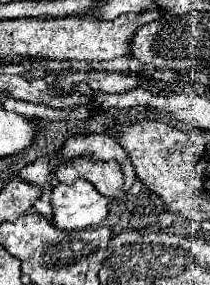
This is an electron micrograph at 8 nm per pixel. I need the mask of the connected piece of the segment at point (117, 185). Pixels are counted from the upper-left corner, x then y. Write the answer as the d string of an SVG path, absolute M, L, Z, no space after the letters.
M75 157L69 163L61 163L53 171L59 183L73 183L77 177L87 179L105 197L117 197L123 193L123 173L117 161L97 161L91 157Z

